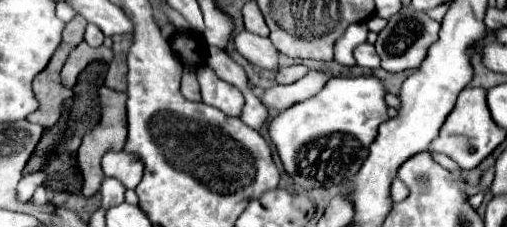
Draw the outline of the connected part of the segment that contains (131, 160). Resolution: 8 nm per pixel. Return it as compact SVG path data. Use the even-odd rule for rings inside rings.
M125 151L107 153L103 157L101 167L103 167L105 177L119 179L123 183L123 187L127 187L127 189L135 189L143 175L143 163L135 155L129 155Z

